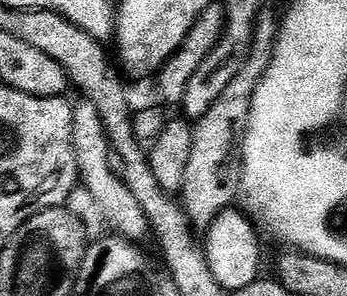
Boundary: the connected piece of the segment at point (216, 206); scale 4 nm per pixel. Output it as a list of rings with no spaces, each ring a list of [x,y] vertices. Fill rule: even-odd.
[[[267,16],[257,21],[256,38],[252,41],[252,51],[246,64],[242,64],[242,72],[238,72],[238,76],[230,80],[228,87],[222,91],[222,96],[214,100],[210,112],[206,112],[206,116],[195,119],[192,126],[194,144],[190,148],[190,160],[186,167],[182,205],[184,211],[188,213],[188,221],[193,231],[207,232],[210,224],[214,224],[217,216],[223,210],[229,209],[235,203],[232,201],[241,193],[244,133],[248,127],[254,92],[262,76],[266,76],[266,68],[272,59],[277,33],[277,23],[275,21],[272,23]]]

